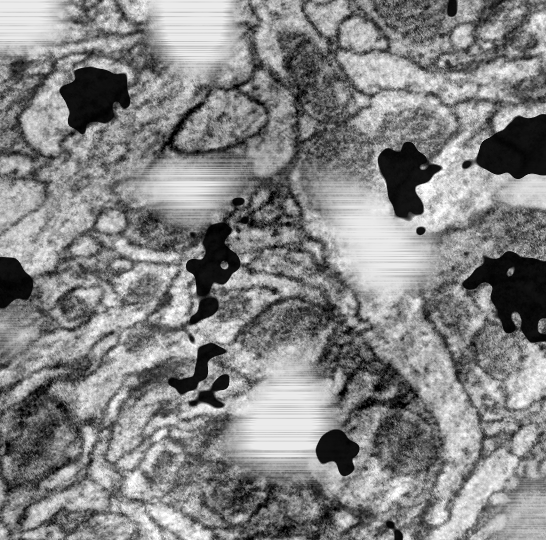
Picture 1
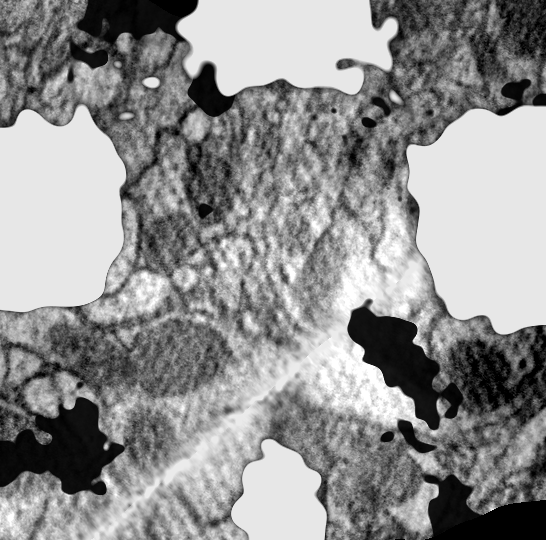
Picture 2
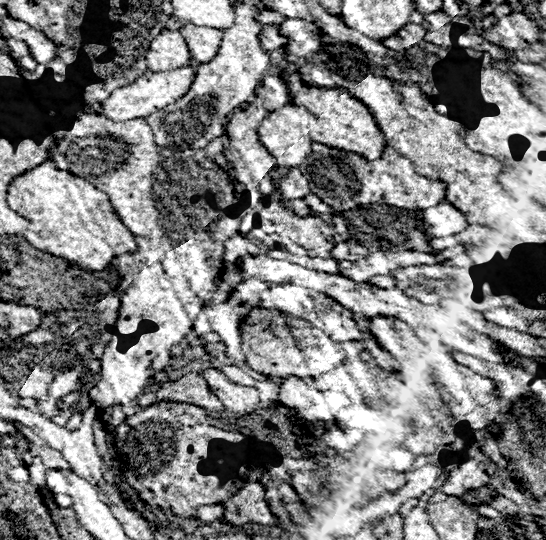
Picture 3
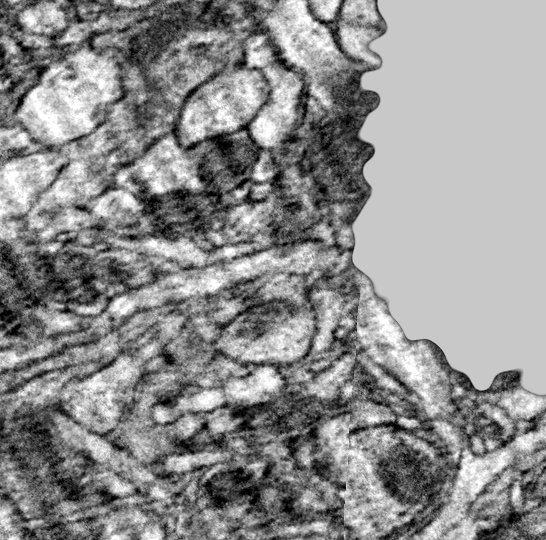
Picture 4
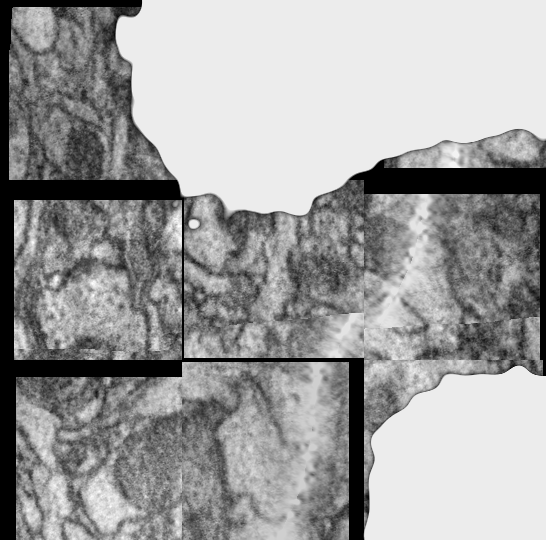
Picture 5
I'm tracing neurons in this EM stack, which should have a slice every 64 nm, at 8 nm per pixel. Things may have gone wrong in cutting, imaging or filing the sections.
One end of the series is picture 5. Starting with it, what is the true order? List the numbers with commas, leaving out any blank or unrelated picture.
5, 4, 3, 2, 1

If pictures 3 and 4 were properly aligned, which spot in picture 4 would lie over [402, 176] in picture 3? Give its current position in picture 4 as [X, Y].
[157, 161]

